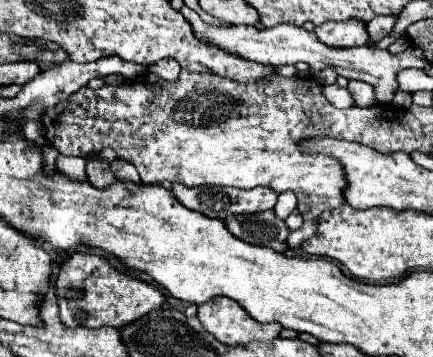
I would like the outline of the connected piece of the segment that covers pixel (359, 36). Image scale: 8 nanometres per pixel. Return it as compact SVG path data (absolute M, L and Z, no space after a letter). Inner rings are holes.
M359 19L351 21L329 21L319 27L315 27L315 35L321 43L331 47L355 47L355 45L373 45L377 49L387 49L395 39L385 37L377 43L371 41L369 31L365 29L365 23Z

